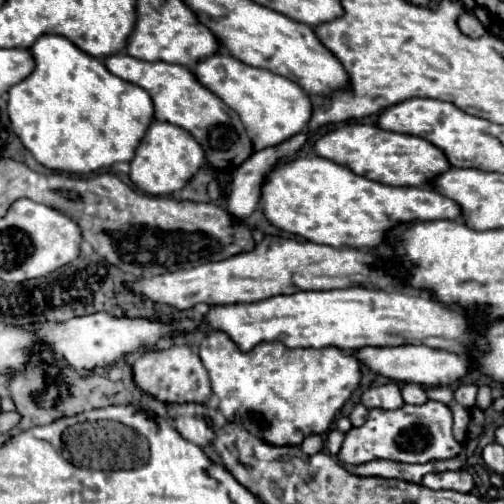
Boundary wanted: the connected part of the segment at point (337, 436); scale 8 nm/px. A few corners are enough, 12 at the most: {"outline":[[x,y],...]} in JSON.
{"outline":[[332,429],[326,439],[326,449],[330,455],[338,455],[344,435]]}

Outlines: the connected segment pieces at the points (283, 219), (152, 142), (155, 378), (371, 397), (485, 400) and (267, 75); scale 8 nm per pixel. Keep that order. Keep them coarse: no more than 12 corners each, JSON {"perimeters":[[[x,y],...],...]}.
{"perimeters":[[[322,157],[266,173],[274,227],[376,249],[396,223],[460,219],[428,185],[384,185]],[[152,121],[130,161],[146,195],[180,191],[204,153],[188,131]],[[188,345],[152,349],[136,383],[168,403],[206,403],[208,371]],[[398,383],[370,387],[360,395],[368,409],[400,409]],[[480,386],[476,407],[486,410],[493,402],[491,388]],[[226,51],[192,73],[238,113],[254,149],[310,121],[294,81]]]}

